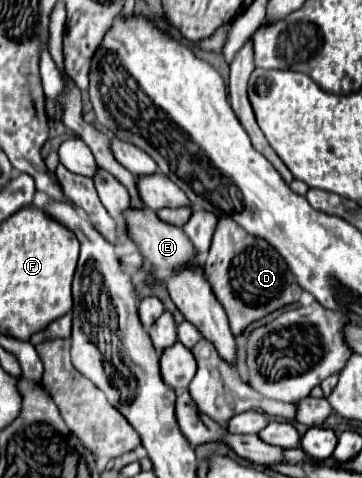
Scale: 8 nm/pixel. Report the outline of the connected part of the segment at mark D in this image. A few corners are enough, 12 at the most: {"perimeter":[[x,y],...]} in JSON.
{"perimeter":[[218,220],[204,276],[232,332],[298,302],[276,248]]}

